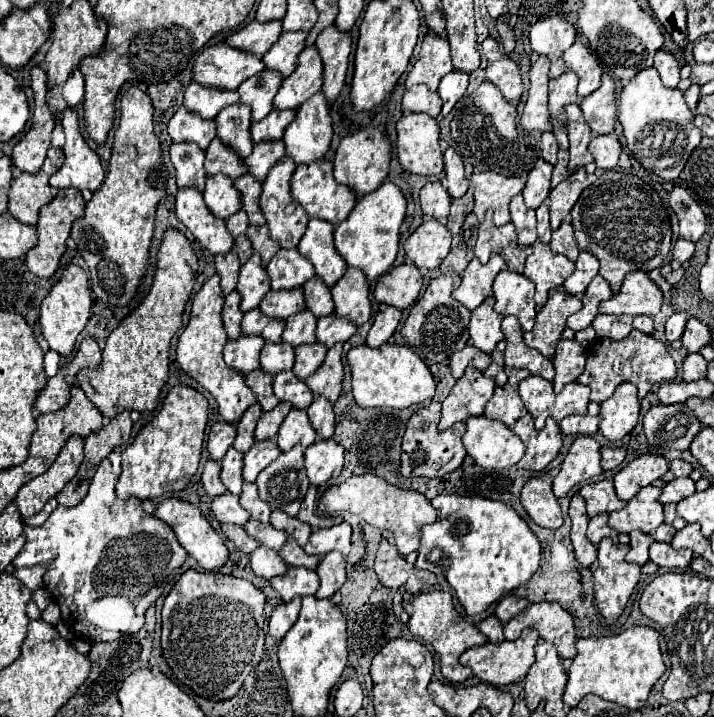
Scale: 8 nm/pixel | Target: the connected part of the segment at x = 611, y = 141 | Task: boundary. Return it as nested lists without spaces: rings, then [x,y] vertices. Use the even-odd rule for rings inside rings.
[[[615,134],[595,136],[591,138],[591,144],[589,144],[589,152],[593,154],[597,168],[601,170],[611,170],[617,166],[619,150],[621,150],[621,144]]]

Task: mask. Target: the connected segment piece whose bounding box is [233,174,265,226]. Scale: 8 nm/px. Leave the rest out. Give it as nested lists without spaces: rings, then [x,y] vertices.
[[[243,174],[239,180],[233,182],[235,188],[241,194],[241,208],[247,212],[249,216],[249,224],[253,226],[263,226],[265,218],[259,210],[259,194],[261,194],[261,182],[255,182],[255,178],[251,178],[249,174]]]

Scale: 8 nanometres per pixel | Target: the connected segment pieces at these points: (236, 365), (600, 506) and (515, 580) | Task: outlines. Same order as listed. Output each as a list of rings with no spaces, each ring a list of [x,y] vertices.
[[[239,336],[225,344],[225,364],[241,374],[249,374],[259,368],[259,352],[265,340],[261,336]]]
[[[601,480],[601,482],[593,482],[593,484],[585,484],[579,494],[583,496],[583,500],[587,502],[587,514],[589,518],[605,512],[611,514],[615,510],[621,510],[625,506],[625,502],[621,502],[615,494],[613,488],[613,480]]]
[[[441,494],[431,500],[437,510],[437,520],[423,528],[423,538],[419,546],[419,556],[415,568],[431,570],[435,574],[443,574],[451,588],[455,590],[459,604],[465,608],[467,616],[475,616],[485,612],[493,602],[499,602],[511,590],[529,582],[539,566],[539,540],[525,524],[525,520],[507,504],[493,502],[481,496],[459,496],[459,494]]]

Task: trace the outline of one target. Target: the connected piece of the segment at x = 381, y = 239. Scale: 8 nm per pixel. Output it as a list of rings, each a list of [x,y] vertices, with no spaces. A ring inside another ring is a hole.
[[[383,182],[377,190],[359,198],[349,218],[335,226],[337,252],[349,268],[359,268],[369,282],[381,278],[395,262],[399,246],[399,228],[405,220],[405,204],[405,196],[395,184]]]

